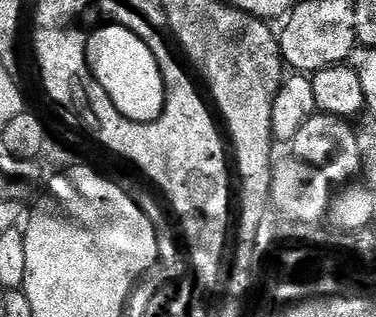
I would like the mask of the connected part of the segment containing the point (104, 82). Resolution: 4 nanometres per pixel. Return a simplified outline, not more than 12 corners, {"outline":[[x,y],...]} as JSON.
{"outline":[[112,23],[88,34],[93,77],[127,119],[165,109],[148,44]]}

